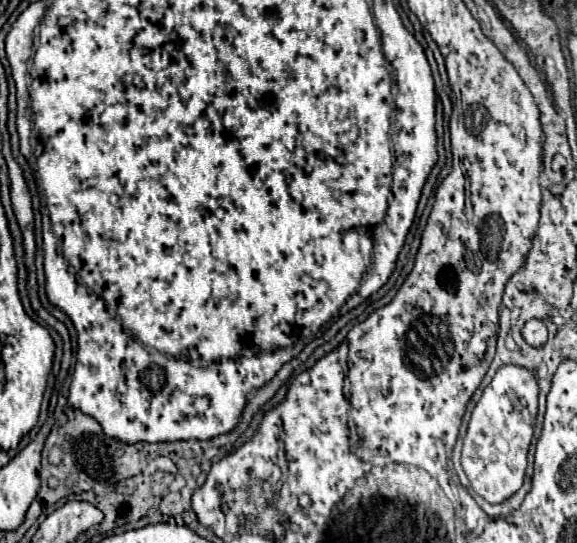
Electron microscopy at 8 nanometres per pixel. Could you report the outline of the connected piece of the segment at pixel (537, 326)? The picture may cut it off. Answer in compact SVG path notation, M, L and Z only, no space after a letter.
M533 318L525 323L522 328L522 336L529 345L540 348L546 344L548 331L541 320Z

